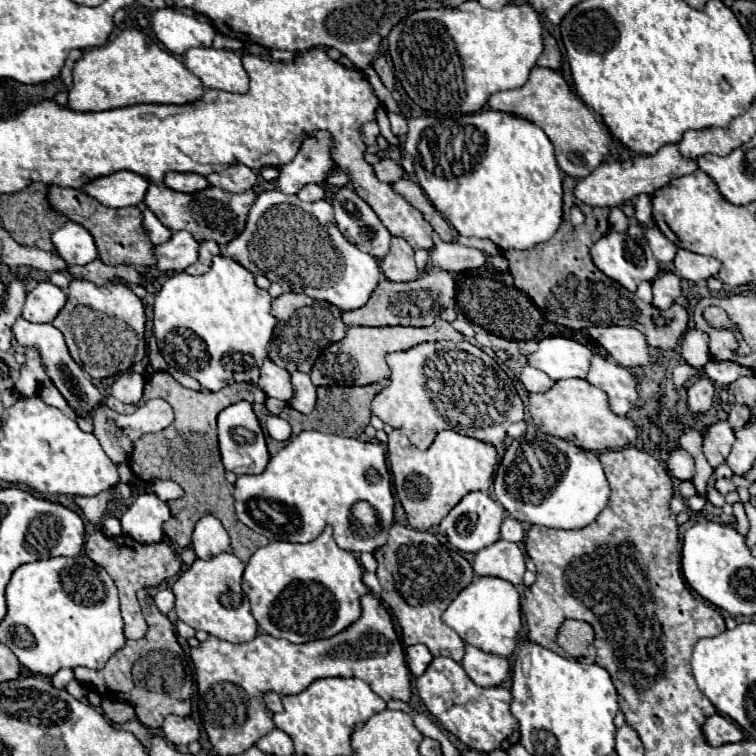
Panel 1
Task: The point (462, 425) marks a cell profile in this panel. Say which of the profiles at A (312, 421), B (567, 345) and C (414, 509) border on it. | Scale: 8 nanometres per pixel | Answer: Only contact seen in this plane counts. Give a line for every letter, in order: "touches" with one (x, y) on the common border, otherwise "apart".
A: touches (376, 394)
B: apart
C: touches (441, 431)

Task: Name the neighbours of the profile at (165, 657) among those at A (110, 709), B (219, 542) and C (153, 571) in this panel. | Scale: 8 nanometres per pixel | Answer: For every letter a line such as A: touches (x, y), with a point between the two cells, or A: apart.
A: touches (122, 701)
B: apart
C: touches (142, 614)

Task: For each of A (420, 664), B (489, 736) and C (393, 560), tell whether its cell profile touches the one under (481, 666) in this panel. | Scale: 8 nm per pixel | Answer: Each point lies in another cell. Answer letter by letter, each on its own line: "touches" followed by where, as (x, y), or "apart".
A: apart
B: touches (474, 681)
C: touches (463, 653)

